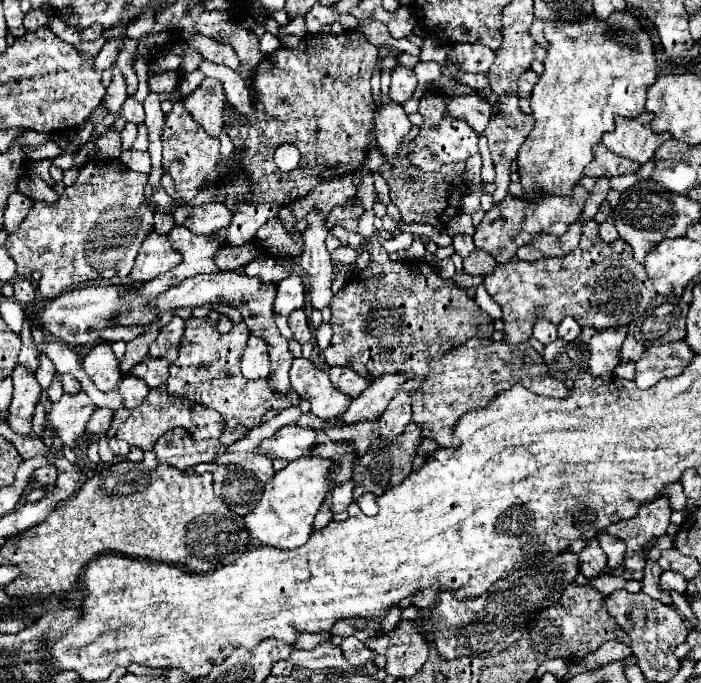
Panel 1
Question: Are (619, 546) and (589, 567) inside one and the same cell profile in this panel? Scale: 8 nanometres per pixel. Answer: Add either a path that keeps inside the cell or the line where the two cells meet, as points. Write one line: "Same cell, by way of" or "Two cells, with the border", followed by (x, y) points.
Two cells, with the border (596, 537), (599, 540), (601, 549), (603, 549), (605, 555), (607, 556), (608, 566)

